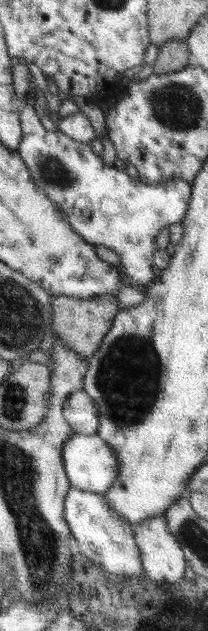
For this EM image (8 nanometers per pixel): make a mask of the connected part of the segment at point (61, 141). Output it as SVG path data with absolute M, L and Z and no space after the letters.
M30 84L24 107L20 110L22 139L16 149L30 172L32 182L44 190L84 242L116 252L126 280L132 287L144 288L156 277L153 254L158 246L154 239L162 229L181 223L185 218L192 185L176 177L158 184L130 178L126 171L105 164L94 154L90 144L72 141L60 131L47 130L36 114L36 91L37 86Z

